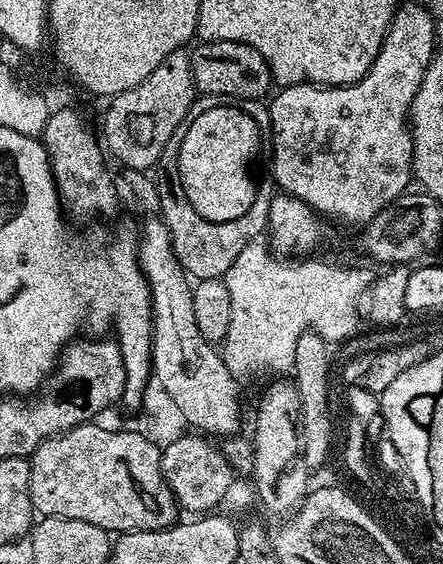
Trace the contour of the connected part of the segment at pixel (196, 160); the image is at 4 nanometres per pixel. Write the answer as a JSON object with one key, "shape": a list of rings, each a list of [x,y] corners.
{"shape":[[[225,104],[214,106],[214,110],[206,110],[206,114],[198,114],[198,118],[188,120],[180,136],[180,153],[176,163],[176,172],[180,176],[179,187],[191,208],[210,222],[236,221],[247,216],[249,208],[258,191],[256,180],[252,177],[252,163],[260,152],[262,137],[258,126],[254,126],[254,118],[240,111],[237,107]]]}

